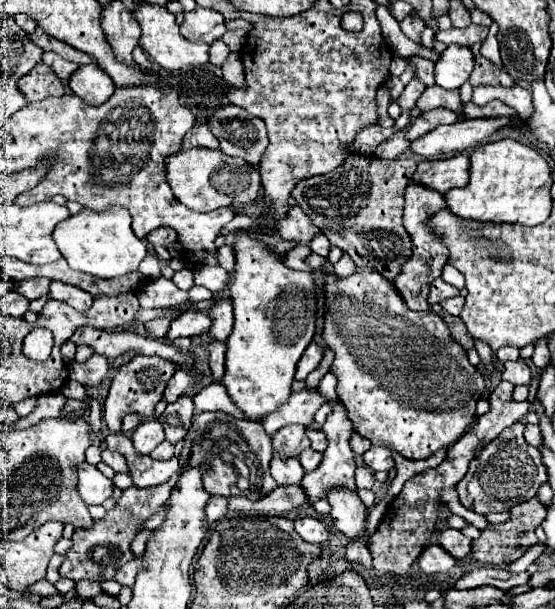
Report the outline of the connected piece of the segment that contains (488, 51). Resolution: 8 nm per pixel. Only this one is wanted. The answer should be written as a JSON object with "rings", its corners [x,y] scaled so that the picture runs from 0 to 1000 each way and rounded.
{"rings":[[[886,36],[883,41],[883,51],[879,51],[876,67],[868,71],[868,80],[865,80],[865,87],[876,94],[876,97],[883,97],[890,107],[905,107],[905,100],[901,100],[901,84],[897,84],[897,64],[894,64],[894,54],[897,54],[897,41],[894,36]]]}

